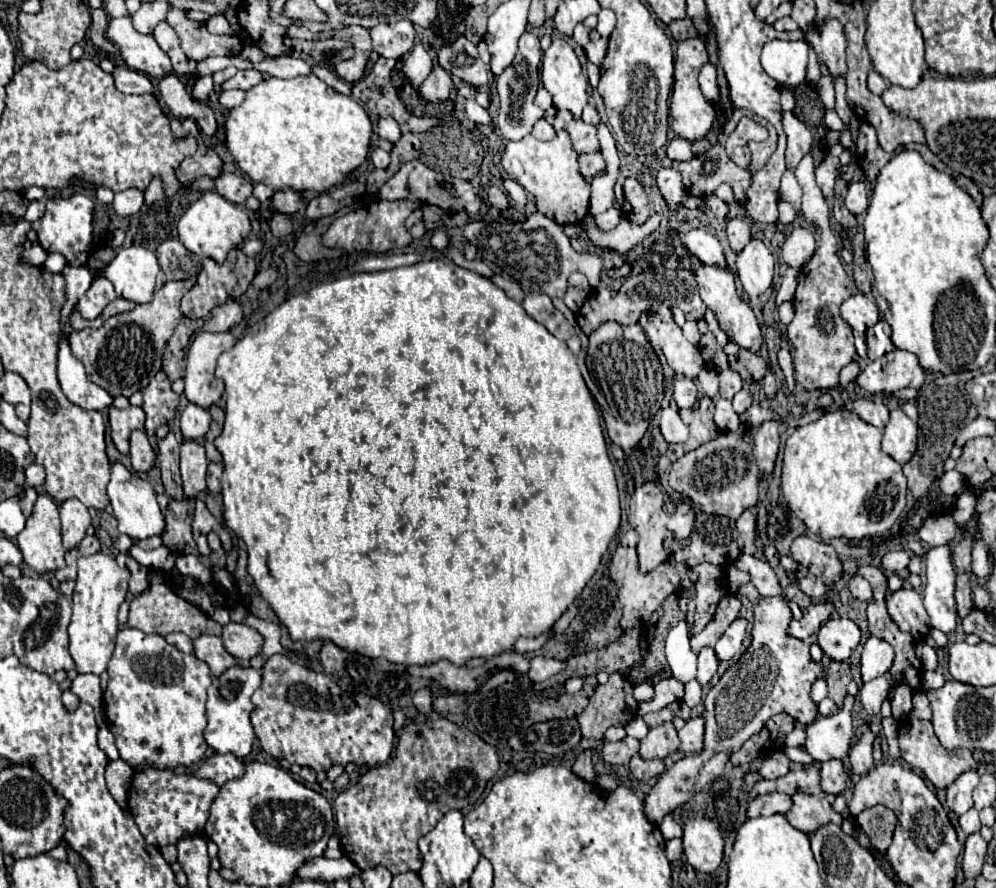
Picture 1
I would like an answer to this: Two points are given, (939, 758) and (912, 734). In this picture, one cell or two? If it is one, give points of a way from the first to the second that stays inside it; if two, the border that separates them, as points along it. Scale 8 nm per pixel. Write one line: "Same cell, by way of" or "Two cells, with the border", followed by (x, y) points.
Same cell, by way of (922, 747)

